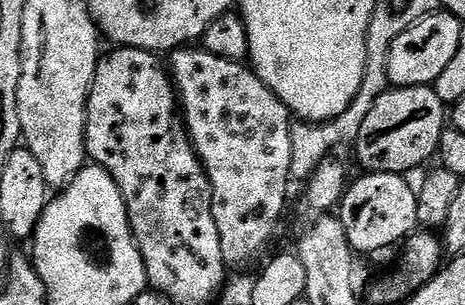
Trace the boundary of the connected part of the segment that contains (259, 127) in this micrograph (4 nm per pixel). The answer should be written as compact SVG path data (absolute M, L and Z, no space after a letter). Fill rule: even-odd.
M183 46L169 53L168 71L178 93L186 131L210 180L212 218L216 218L216 230L220 230L222 262L234 269L253 260L261 261L262 251L278 232L278 223L286 212L286 191L292 185L292 113L254 73L253 67L228 62L228 58L216 58L216 54L208 54L201 46Z

